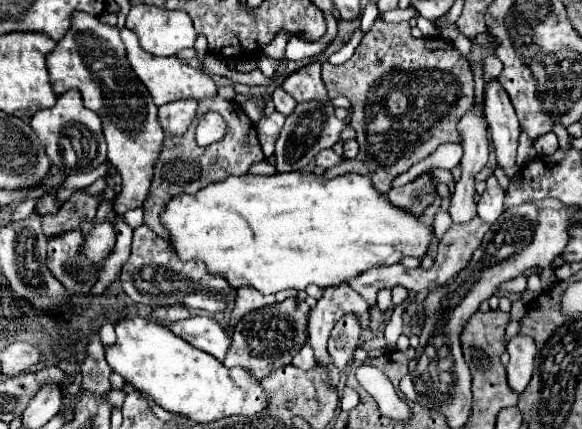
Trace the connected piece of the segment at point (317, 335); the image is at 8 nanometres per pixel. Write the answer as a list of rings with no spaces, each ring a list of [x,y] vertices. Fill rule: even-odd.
[[[339,285],[339,289],[325,289],[323,297],[317,301],[317,305],[311,309],[311,323],[309,323],[309,343],[315,353],[317,365],[327,369],[329,385],[337,389],[339,383],[339,371],[327,351],[327,339],[339,317],[347,313],[357,313],[363,329],[369,325],[369,305],[367,301],[355,293],[349,285]]]

